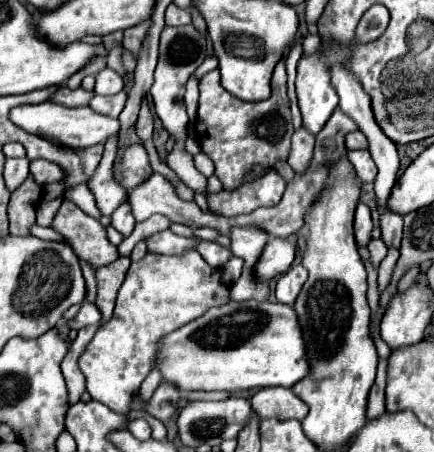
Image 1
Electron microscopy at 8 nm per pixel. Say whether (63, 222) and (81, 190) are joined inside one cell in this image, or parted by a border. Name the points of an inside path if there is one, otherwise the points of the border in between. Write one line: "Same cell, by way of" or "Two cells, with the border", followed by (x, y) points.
Two cells, with the border (64, 198), (68, 201), (73, 201), (73, 203), (75, 203), (75, 205), (78, 205), (78, 207), (80, 207), (87, 215), (99, 219)

